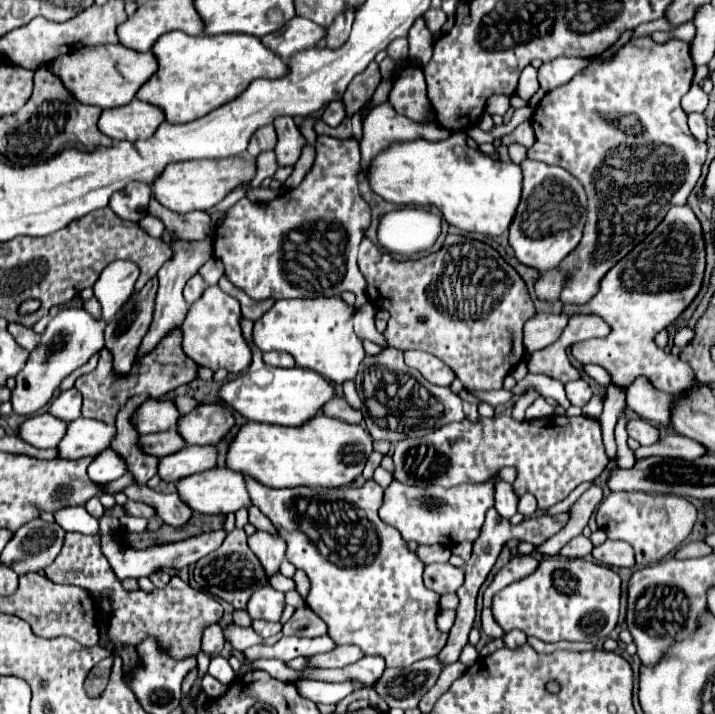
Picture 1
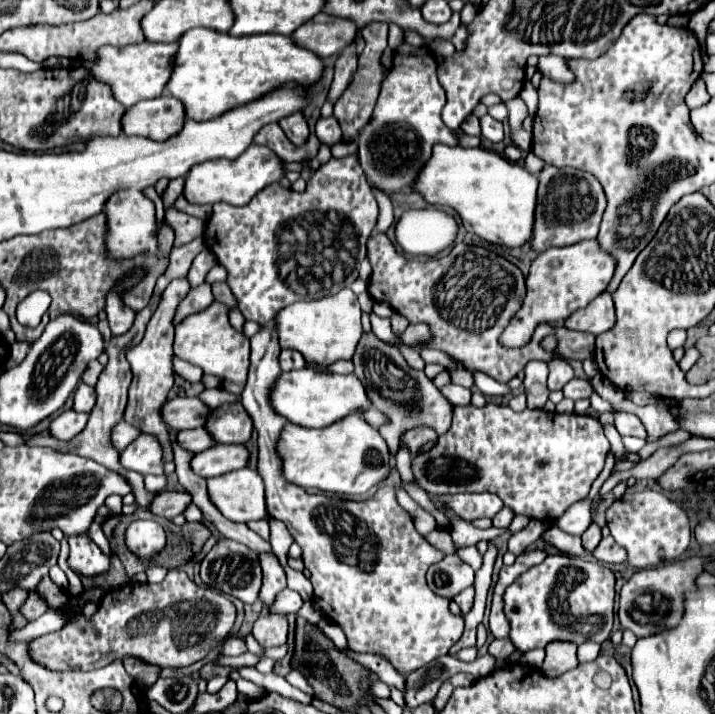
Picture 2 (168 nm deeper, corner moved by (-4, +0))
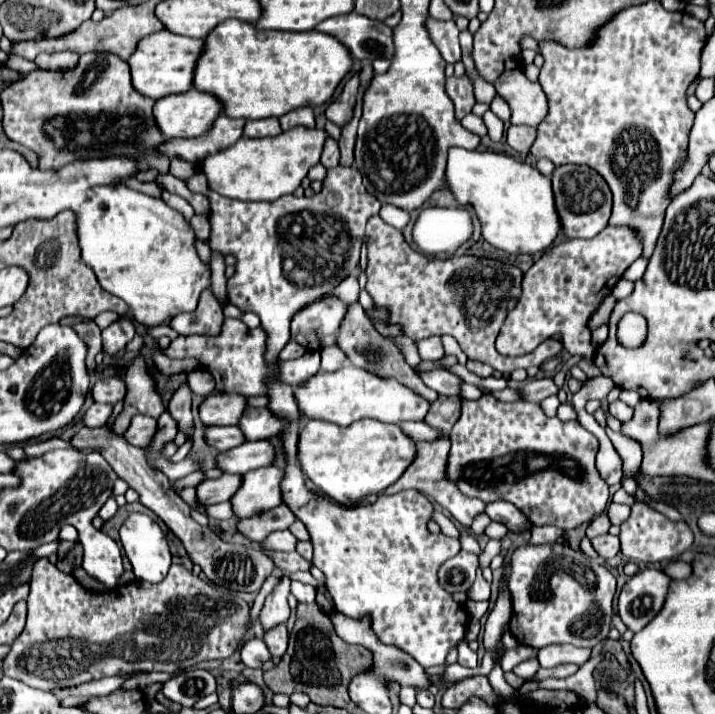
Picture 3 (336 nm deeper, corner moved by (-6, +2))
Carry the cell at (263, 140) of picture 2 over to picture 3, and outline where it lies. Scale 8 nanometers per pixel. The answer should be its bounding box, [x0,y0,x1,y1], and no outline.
[243,118,283,138]

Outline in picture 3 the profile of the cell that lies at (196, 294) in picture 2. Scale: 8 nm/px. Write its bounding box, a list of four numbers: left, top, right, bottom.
[171,290,225,336]

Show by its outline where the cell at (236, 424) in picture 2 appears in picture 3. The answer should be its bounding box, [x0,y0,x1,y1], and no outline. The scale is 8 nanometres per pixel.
[239,408,287,440]

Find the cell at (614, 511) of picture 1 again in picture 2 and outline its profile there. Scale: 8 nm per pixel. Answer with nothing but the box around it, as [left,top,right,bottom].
[607,490,691,568]

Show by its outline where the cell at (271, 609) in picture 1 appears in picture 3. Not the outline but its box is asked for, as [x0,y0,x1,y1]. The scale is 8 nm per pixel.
[291,582,315,604]

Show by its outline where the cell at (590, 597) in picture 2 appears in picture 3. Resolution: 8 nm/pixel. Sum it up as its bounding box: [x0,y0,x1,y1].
[509,542,615,650]

